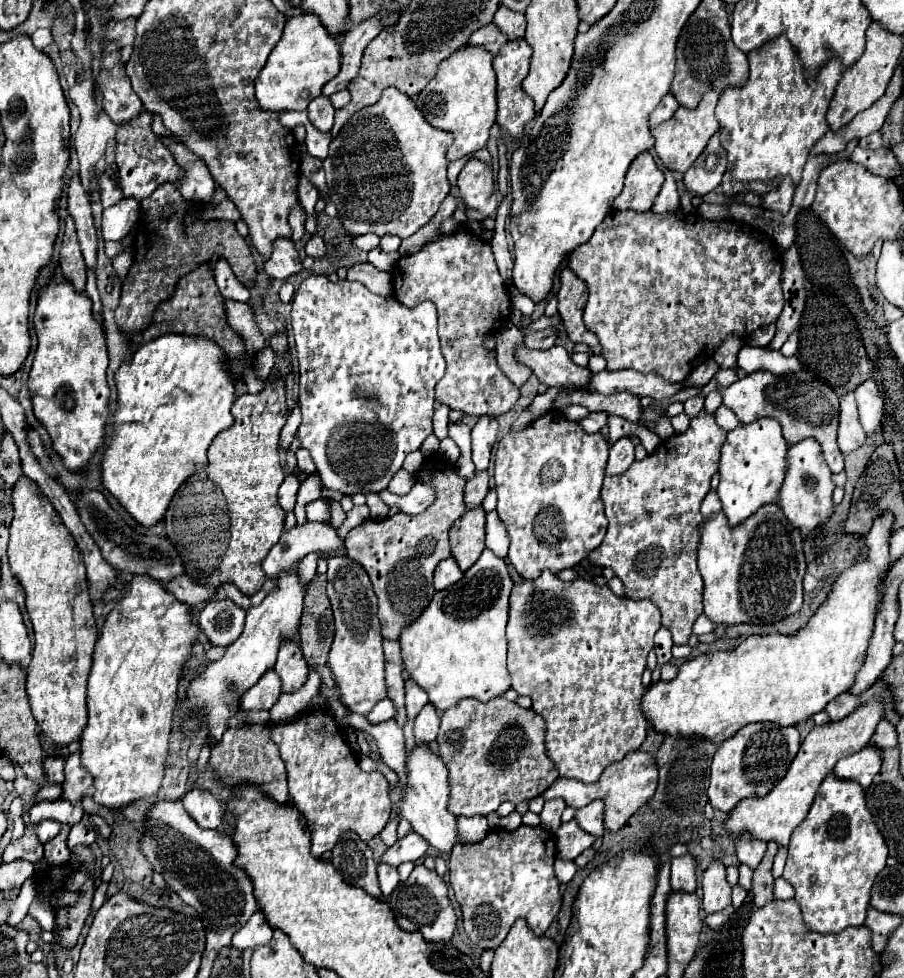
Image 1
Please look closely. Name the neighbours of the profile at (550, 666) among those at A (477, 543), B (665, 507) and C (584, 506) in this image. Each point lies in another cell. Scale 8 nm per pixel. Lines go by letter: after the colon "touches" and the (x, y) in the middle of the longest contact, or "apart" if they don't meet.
A: apart
B: touches (652, 602)
C: touches (541, 574)

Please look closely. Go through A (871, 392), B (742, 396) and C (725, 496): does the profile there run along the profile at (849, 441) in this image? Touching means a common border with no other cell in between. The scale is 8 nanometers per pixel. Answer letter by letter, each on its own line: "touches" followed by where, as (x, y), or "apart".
A: touches (858, 416)
B: touches (837, 428)
C: apart

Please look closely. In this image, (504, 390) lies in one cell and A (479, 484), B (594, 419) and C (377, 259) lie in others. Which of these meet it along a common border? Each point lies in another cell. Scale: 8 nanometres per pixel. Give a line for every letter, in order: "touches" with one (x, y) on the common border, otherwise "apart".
A: apart
B: apart
C: touches (395, 263)

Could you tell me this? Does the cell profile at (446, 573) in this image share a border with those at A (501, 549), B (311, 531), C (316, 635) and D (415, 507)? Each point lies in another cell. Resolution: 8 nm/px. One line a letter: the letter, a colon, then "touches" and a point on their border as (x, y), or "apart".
A: apart
B: apart
C: apart
D: apart

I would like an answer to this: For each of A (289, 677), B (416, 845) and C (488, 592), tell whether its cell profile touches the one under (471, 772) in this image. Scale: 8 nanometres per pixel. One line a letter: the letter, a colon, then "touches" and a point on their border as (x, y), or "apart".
A: apart
B: apart
C: touches (472, 698)

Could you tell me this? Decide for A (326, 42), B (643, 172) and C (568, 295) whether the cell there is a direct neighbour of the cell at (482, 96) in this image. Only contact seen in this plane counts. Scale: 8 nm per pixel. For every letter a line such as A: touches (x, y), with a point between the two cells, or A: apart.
A: apart
B: apart
C: apart

